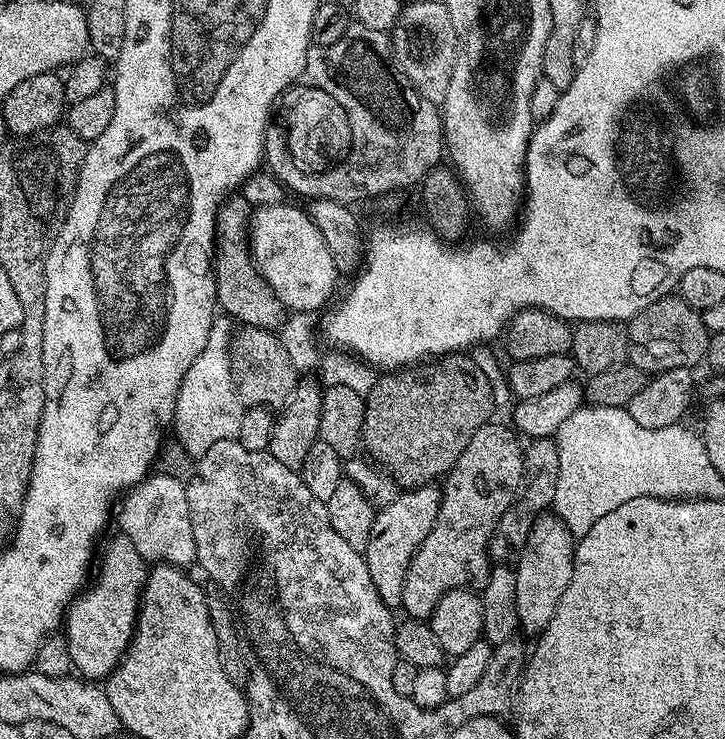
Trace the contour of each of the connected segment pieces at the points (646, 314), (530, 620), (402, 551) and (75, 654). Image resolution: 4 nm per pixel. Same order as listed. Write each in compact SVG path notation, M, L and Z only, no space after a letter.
M665 294L652 304L633 316L627 325L630 347L628 349L628 360L634 366L647 369L648 364L656 363L661 369L666 368L692 368L696 363L703 361L708 355L708 327L704 325L704 317L695 308L691 308L678 294Z
M541 514L534 521L523 547L519 549L520 561L514 564L516 618L519 627L523 631L525 628L532 638L539 637L550 618L554 618L554 610L558 610L558 602L562 594L566 594L566 586L570 586L576 565L576 545L571 530L559 515Z
M432 482L412 486L407 490L409 492L401 491L393 501L383 505L377 511L368 535L368 545L362 550L372 581L380 589L380 597L393 610L401 607L400 599L404 589L406 570L412 565L414 554L420 549L426 534L430 534L438 518L442 495L441 489Z
M116 534L104 548L104 565L100 568L96 588L89 587L68 605L68 649L72 667L83 679L89 682L104 682L114 669L120 667L120 661L128 651L132 637L136 635L138 613L149 571L149 565L138 554L138 550L134 550L130 538Z

